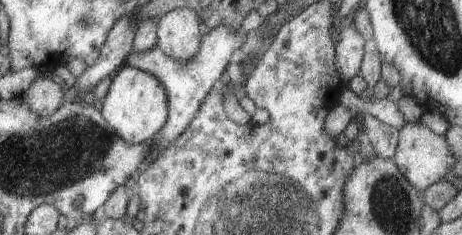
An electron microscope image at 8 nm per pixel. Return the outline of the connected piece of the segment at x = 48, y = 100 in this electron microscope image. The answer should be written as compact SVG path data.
M39 74L23 93L23 97L35 115L47 117L59 109L63 102L63 91L64 87L59 80Z

